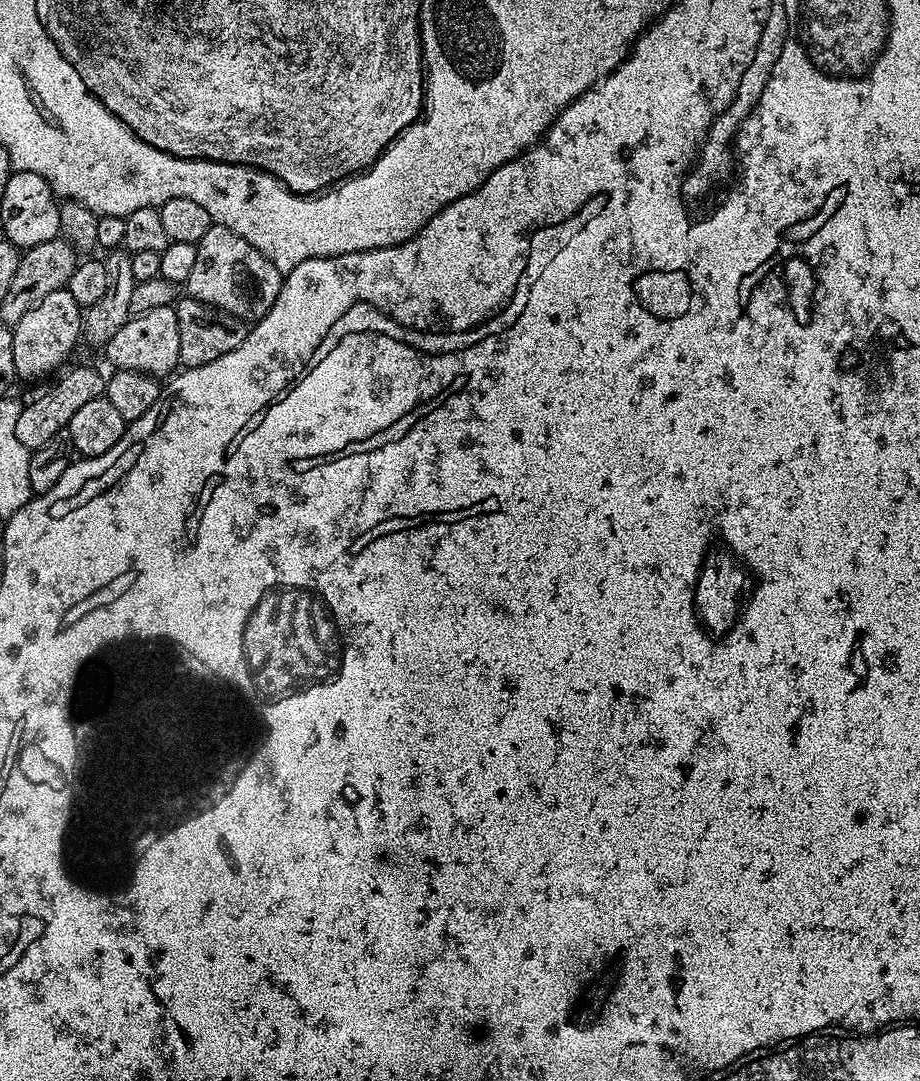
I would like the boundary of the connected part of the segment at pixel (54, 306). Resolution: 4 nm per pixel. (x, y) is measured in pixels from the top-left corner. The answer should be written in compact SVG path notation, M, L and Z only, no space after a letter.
M67 288L46 294L34 310L29 310L12 328L12 349L14 350L14 370L17 377L24 380L40 380L51 374L55 368L65 367L64 359L82 340L82 309L74 298L70 298Z

